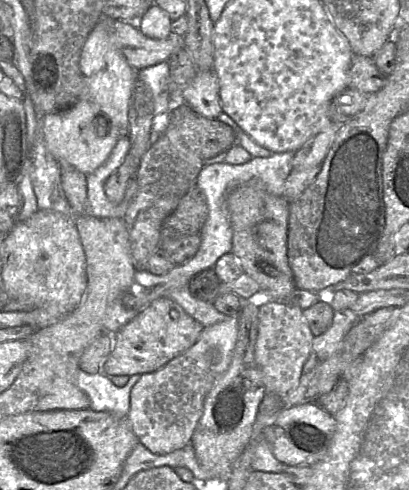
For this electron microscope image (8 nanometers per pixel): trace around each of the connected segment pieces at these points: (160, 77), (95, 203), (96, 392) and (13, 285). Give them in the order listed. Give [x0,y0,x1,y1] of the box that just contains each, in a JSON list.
[[139,62,173,117],[85,136,129,219],[77,369,142,419],[1,209,86,330]]

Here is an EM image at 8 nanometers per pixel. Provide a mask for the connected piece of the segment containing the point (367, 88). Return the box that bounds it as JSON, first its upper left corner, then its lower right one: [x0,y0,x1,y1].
[349,54,387,95]

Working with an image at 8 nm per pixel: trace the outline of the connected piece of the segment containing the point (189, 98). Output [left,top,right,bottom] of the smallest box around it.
[183,69,223,118]

